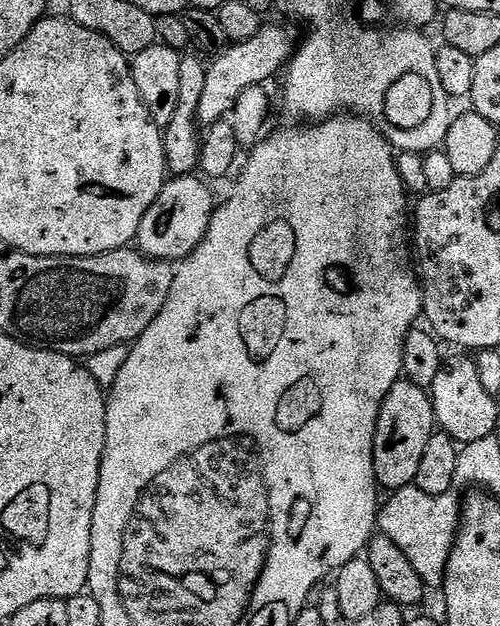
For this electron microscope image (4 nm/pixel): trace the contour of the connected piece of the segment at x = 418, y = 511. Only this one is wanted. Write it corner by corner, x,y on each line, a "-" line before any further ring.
400,487
393,493
391,501
379,508
380,534
391,537
400,551
411,561
415,573
425,582
426,588
440,588
445,581
447,561
457,540
457,529
461,526
462,496
456,490
442,495
424,495
418,487

